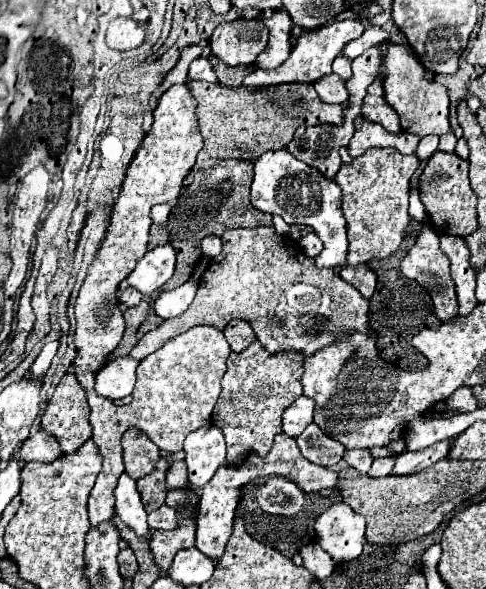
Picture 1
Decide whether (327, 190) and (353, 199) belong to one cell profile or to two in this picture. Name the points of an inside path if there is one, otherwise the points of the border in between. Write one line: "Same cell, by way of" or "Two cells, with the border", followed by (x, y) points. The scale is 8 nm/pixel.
Two cells, with the border (334, 179), (338, 186), (340, 186), (343, 194), (342, 210), (347, 222), (347, 237), (349, 240), (346, 256), (347, 263)

